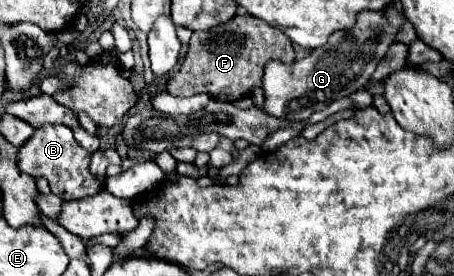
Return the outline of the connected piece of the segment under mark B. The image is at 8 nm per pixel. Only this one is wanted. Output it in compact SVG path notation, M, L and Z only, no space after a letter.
M47 124L45 128L37 128L33 136L19 148L17 154L19 170L33 178L37 176L47 178L51 192L57 194L61 200L81 200L101 192L103 184L89 172L89 162L91 154L85 152L85 148L81 148L75 142L73 132L57 124Z

